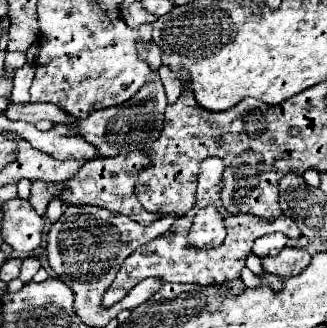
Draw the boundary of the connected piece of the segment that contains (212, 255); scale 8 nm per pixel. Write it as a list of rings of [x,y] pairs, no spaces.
[[[236,214],[236,216],[224,216],[226,222],[226,238],[222,246],[212,248],[212,250],[198,250],[188,244],[188,234],[179,234],[171,231],[164,232],[156,240],[148,242],[146,246],[140,246],[136,252],[132,252],[124,264],[120,266],[114,284],[104,292],[104,306],[112,306],[120,302],[132,286],[136,286],[140,280],[148,276],[162,276],[166,282],[196,282],[196,284],[222,284],[226,282],[230,292],[236,294],[242,290],[242,280],[240,280],[240,270],[244,268],[244,260],[248,252],[252,250],[252,242],[264,234],[272,232],[284,232],[286,236],[298,236],[298,226],[286,218],[280,216],[276,220],[262,220],[252,214]]]

